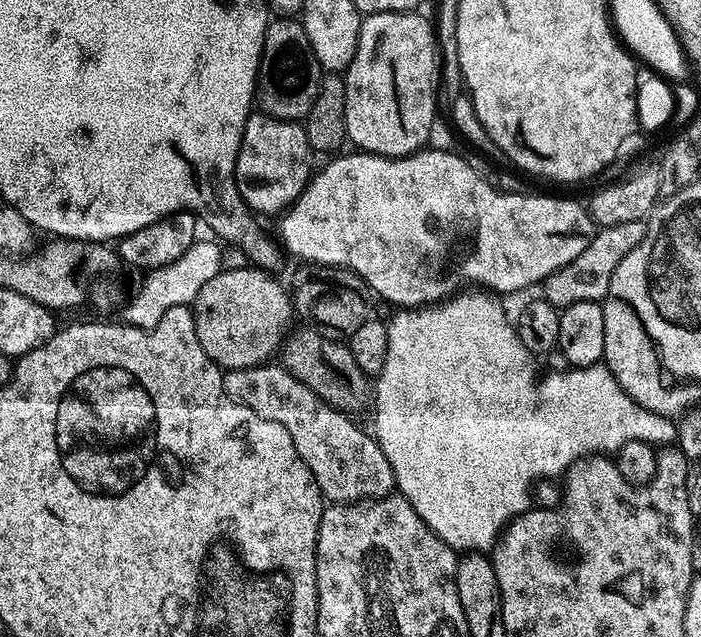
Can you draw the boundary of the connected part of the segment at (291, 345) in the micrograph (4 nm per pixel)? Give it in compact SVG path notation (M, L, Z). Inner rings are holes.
M300 326L300 329L290 336L283 341L284 353L278 359L285 371L308 386L330 407L339 409L345 414L358 412L367 404L369 407L369 377L365 376L358 362L354 362L354 354L350 354L343 343L330 340L321 332L307 326Z

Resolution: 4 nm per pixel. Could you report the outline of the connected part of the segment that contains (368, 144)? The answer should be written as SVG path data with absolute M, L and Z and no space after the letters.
M419 11L410 12L370 12L361 19L360 33L358 34L358 46L350 66L345 68L342 75L346 86L346 130L347 139L356 143L355 147L359 151L369 153L374 156L411 156L412 153L421 151L429 143L428 135L432 132L432 123L436 120L436 88L438 92L438 77L441 75L441 65L438 63L438 43L437 29L433 21L427 20L424 16L419 16Z

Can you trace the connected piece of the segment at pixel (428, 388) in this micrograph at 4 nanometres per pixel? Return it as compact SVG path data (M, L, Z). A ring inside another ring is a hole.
M488 290L472 291L476 292L460 292L457 296L452 294L427 306L415 306L397 311L397 316L390 320L386 366L382 366L380 375L374 380L374 408L376 404L374 439L380 445L382 454L386 454L386 462L390 462L390 470L396 479L395 487L399 495L404 496L410 502L410 506L414 506L414 510L418 510L422 522L426 522L426 526L430 526L430 530L434 530L438 538L442 538L451 548L457 550L488 550L493 547L498 533L508 520L528 511L531 486L537 479L559 477L581 456L619 450L628 440L643 440L652 446L671 445L676 440L676 424L669 417L659 416L649 408L640 407L635 396L622 390L622 386L614 378L611 367L603 363L591 364L585 368L569 367L567 372L549 371L545 380L539 380L536 377L537 357L530 350L526 350L526 346L522 346L522 338L518 338L515 323L510 316L508 320L503 306L496 301L499 299Z

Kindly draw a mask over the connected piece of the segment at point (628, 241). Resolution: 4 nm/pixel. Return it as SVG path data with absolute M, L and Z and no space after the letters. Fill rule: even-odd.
M644 220L634 222L618 222L618 226L613 228L600 228L596 237L574 258L574 262L566 262L554 274L550 274L542 281L542 299L550 302L555 308L561 310L569 308L574 302L590 302L591 300L600 302L610 290L610 278L614 278L614 270L638 242L642 242L644 237Z

